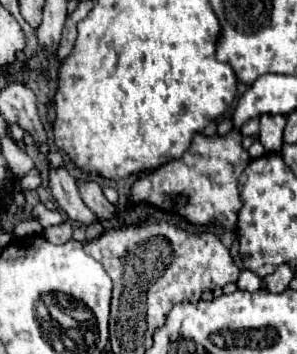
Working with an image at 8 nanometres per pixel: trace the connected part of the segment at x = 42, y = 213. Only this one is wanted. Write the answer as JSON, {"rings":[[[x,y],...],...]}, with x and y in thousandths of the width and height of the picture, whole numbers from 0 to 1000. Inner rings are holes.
{"rings":[[[131,573],[131,585],[104,590],[104,613],[125,619],[138,630],[138,641],[172,641],[172,636],[199,636],[212,624],[212,607],[199,596],[158,596],[145,573]]]}

